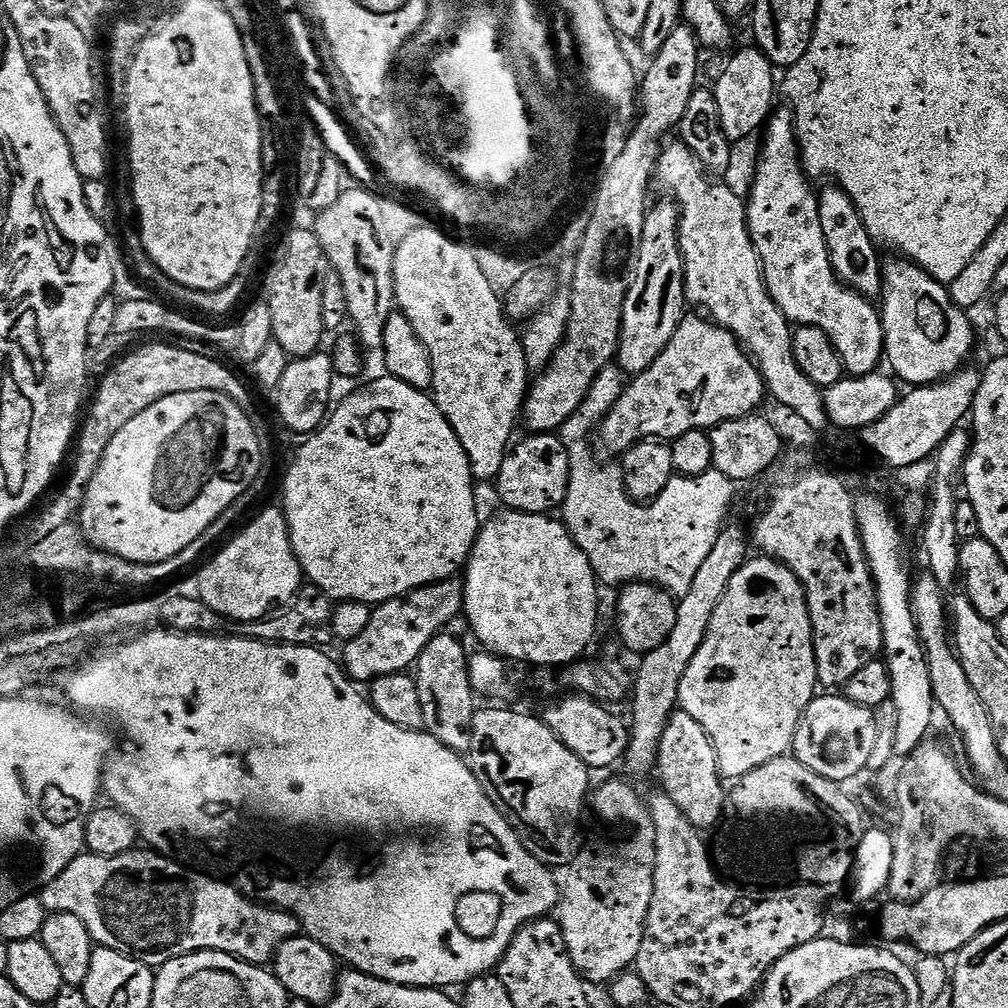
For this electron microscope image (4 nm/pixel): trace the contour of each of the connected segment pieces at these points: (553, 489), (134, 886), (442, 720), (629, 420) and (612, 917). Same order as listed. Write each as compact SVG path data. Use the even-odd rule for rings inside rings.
M532 434L505 455L494 487L505 509L530 514L552 514L563 505L570 478L566 446L556 434Z
M133 850L126 854L118 854L117 856L93 856L91 854L75 856L70 862L70 866L66 866L66 870L62 870L62 874L58 874L58 878L54 878L49 884L43 885L39 889L38 895L40 901L43 902L50 914L61 912L62 914L74 914L78 918L82 918L82 922L86 922L86 930L90 930L93 941L99 947L118 950L122 954L133 956L135 960L140 960L149 966L159 966L179 956L188 956L191 952L225 952L234 958L246 961L247 964L268 966L275 961L276 951L278 950L278 946L282 946L282 942L301 935L302 929L296 916L290 915L289 912L283 912L281 908L273 908L267 904L251 900L249 896L244 895L236 887L235 883L229 882L227 879L224 879L225 881L215 880L214 877L207 876L204 872L195 872L192 868L183 868L178 861L171 860L173 858L171 855L159 850L140 851Z
M448 630L439 632L434 638L430 638L430 642L426 642L426 650L422 650L414 665L414 679L418 686L418 698L422 698L423 731L438 738L438 742L442 742L442 746L446 746L450 751L466 754L472 741L472 719L478 707L478 696L472 691L468 673L469 649L464 649L463 642L450 633Z
M685 315L678 330L674 330L674 338L670 338L666 350L658 354L658 358L646 371L631 377L625 383L624 393L620 395L618 402L614 402L610 414L600 423L598 429L598 440L600 436L606 451L623 454L641 440L671 442L690 430L711 430L724 420L753 415L759 409L756 407L766 400L760 369L741 348L736 336L711 319L700 316Z
M627 779L624 780L608 780L597 792L595 789L591 793L591 811L593 808L597 818L608 825L604 828L604 836L598 837L589 848L581 847L577 851L575 860L567 869L568 881L565 884L563 881L562 895L558 901L558 923L566 938L566 950L570 954L572 965L589 985L607 985L635 965L654 890L656 831L648 816L645 801L642 798L640 800L631 788L633 785Z

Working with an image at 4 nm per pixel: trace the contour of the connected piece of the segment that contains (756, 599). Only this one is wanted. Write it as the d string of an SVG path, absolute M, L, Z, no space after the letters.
M763 554L757 555L757 557L757 560L755 558L745 560L734 574L734 578L730 578L730 586L726 586L726 594L722 594L722 602L718 602L718 610L714 610L714 618L710 618L710 630L706 630L706 638L702 642L698 654L694 654L694 662L690 662L690 666L686 666L686 674L682 674L682 686L680 687L679 711L690 714L690 718L694 718L694 722L698 722L698 726L702 726L702 730L706 730L706 734L714 742L720 774L732 782L739 781L740 777L758 770L758 766L766 766L766 762L789 755L802 714L818 692L812 623L810 622L808 600L804 596L804 586L800 583L800 579L780 561Z

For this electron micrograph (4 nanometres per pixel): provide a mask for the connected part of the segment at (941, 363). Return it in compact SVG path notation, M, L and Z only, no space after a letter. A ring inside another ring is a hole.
M895 259L889 264L887 261L882 268L884 308L882 304L879 313L884 327L886 364L908 386L927 386L947 381L949 376L956 375L969 363L968 355L976 340L976 332L968 321L969 313L957 308L951 291L924 269L907 259Z

